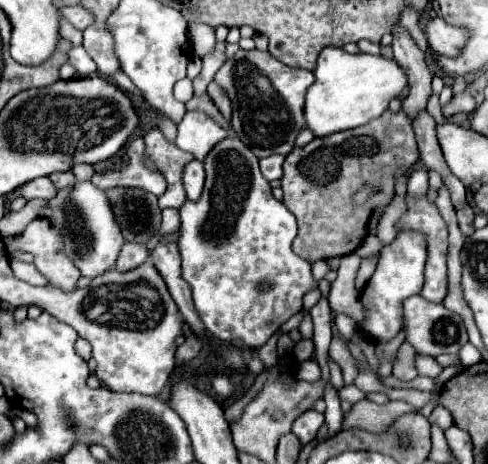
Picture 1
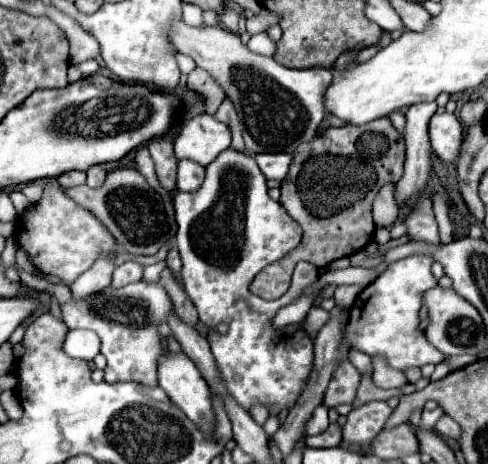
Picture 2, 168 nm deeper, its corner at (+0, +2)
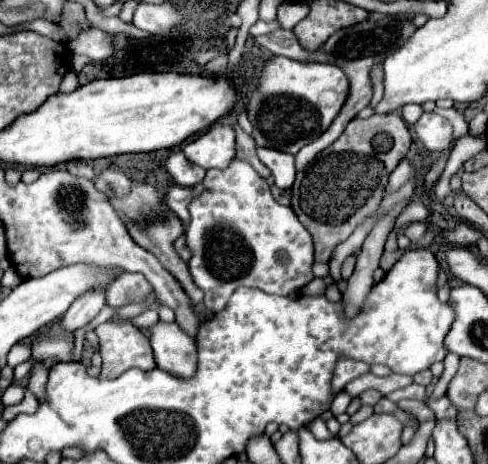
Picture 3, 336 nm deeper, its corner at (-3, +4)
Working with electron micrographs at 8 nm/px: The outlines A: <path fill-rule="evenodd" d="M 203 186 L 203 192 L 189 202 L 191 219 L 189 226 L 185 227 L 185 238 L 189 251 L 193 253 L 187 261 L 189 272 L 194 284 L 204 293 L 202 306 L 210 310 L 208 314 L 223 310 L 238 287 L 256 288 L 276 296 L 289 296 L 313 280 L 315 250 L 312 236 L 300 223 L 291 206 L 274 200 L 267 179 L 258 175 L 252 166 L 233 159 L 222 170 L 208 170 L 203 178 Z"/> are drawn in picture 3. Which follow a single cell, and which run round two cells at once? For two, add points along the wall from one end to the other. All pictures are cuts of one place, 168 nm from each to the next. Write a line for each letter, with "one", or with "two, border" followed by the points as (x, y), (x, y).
A: one

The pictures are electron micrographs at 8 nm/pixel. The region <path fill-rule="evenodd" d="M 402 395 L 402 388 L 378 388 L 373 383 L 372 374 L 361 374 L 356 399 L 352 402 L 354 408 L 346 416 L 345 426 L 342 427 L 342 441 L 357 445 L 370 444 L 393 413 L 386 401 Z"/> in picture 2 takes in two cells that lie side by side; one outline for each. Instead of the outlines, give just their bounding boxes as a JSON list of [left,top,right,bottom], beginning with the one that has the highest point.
[[352,374,402,408],[342,401,392,445]]

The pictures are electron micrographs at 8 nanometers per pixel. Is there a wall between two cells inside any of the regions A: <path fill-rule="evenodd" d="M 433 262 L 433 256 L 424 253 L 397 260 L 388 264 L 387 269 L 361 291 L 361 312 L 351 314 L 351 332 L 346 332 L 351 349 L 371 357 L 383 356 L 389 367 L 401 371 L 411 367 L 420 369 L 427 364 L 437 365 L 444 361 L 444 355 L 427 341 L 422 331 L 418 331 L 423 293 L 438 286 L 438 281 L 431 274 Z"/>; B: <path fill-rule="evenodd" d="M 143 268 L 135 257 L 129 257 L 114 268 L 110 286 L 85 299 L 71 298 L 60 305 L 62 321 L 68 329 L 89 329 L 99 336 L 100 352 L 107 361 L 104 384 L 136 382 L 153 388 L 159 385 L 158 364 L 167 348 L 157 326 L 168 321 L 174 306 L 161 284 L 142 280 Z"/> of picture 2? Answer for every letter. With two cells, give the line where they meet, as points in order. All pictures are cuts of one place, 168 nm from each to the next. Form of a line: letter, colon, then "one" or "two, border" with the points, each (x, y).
A: one
B: two, border (141, 280), (139, 279), (118, 287), (111, 285)

